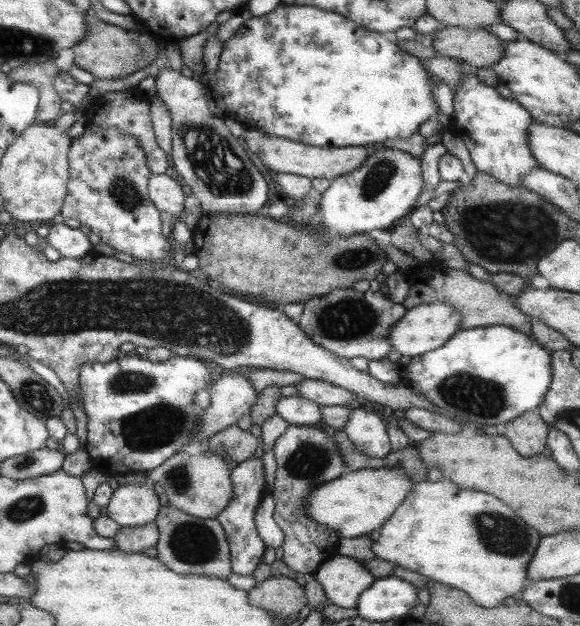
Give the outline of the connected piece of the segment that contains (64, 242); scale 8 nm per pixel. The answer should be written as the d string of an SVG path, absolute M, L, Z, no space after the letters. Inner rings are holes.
M63 223L51 224L45 236L61 258L83 258L93 251L92 243L82 228L70 228Z

